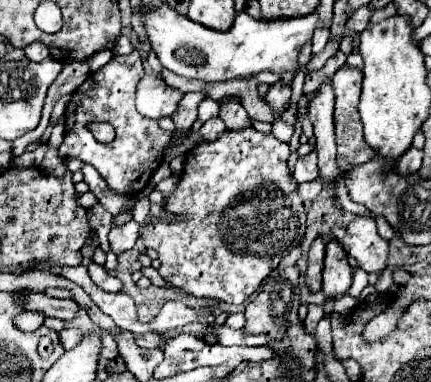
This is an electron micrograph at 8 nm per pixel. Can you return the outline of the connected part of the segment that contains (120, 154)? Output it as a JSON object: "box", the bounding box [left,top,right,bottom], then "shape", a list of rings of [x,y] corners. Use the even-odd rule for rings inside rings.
{"box":[59,50,171,196],"shape":[[[137,50],[129,56],[115,54],[103,68],[93,72],[73,92],[67,104],[65,140],[59,146],[59,154],[69,154],[71,158],[89,162],[115,194],[125,196],[135,196],[149,184],[153,172],[163,162],[163,148],[171,138],[171,134],[161,130],[155,120],[141,116],[135,108],[135,90],[143,74],[143,60]],[[93,122],[109,122],[115,128],[115,140],[109,144],[97,142],[87,128],[87,124]]]}

